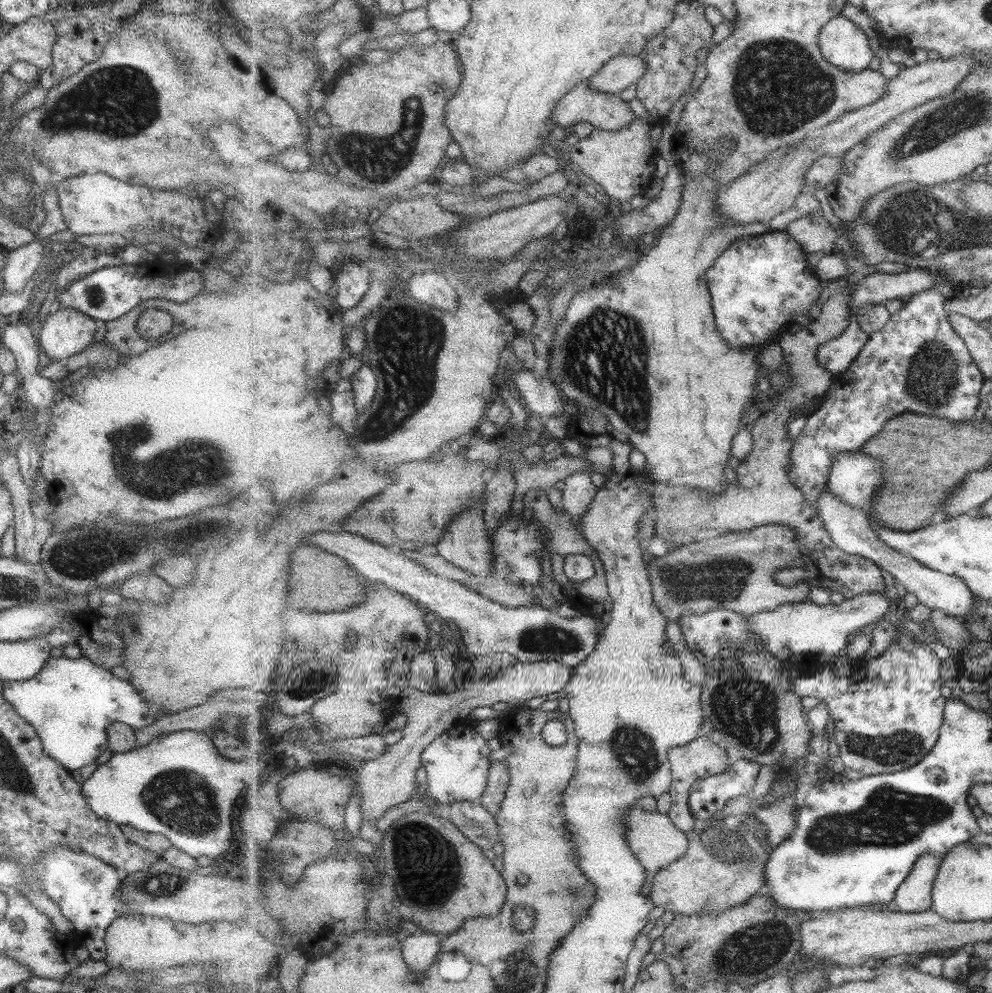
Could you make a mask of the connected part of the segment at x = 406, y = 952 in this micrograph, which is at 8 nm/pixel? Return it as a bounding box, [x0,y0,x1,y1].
[401,930,443,977]

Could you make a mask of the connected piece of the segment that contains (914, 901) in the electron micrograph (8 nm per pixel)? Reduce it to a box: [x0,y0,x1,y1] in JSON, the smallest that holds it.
[894,853,941,913]

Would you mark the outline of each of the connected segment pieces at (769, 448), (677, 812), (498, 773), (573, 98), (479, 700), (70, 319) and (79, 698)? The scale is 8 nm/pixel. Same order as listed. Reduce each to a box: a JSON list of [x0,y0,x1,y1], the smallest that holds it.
[[651,280,885,599],[668,734,731,833],[478,759,510,818],[553,81,636,131],[357,659,573,823],[36,308,95,362],[2,655,165,772]]

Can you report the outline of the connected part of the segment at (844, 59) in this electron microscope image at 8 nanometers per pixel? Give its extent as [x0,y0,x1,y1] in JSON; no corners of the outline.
[819,15,873,72]

